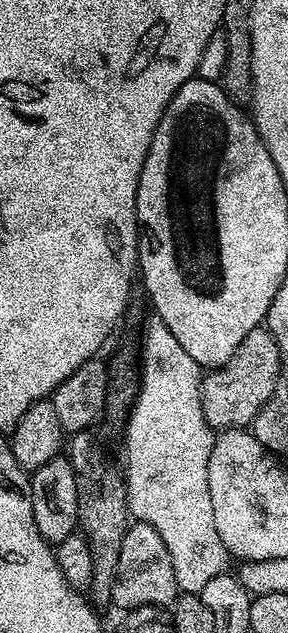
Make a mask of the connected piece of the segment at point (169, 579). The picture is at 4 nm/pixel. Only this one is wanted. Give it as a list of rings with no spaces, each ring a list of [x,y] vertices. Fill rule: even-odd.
[[[139,522],[129,523],[122,538],[122,550],[118,554],[118,570],[114,574],[112,587],[112,604],[120,607],[120,610],[138,606],[162,608],[171,605],[177,596],[174,566],[170,562],[170,550],[166,550],[166,542],[162,542],[154,526]]]

